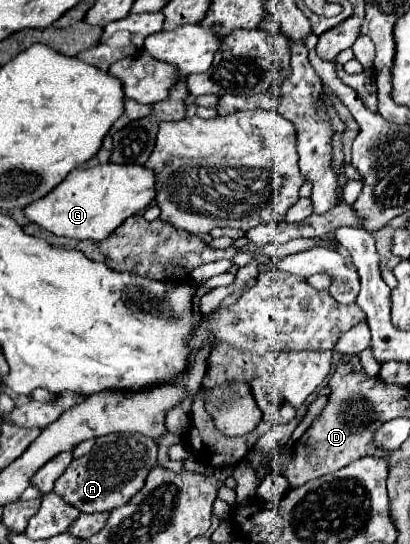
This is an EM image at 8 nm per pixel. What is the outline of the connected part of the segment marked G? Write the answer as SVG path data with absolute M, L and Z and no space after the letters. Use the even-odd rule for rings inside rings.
M99 164L93 168L75 168L53 192L41 202L25 208L25 216L55 236L69 236L77 240L103 240L129 216L147 210L157 196L155 174L147 166L137 164Z

